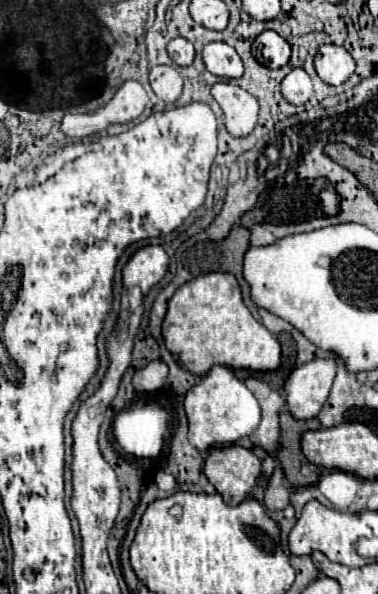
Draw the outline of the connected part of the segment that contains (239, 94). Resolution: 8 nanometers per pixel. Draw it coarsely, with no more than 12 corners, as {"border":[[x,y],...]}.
{"border":[[217,83],[211,95],[233,137],[257,125],[259,103],[233,83]]}

